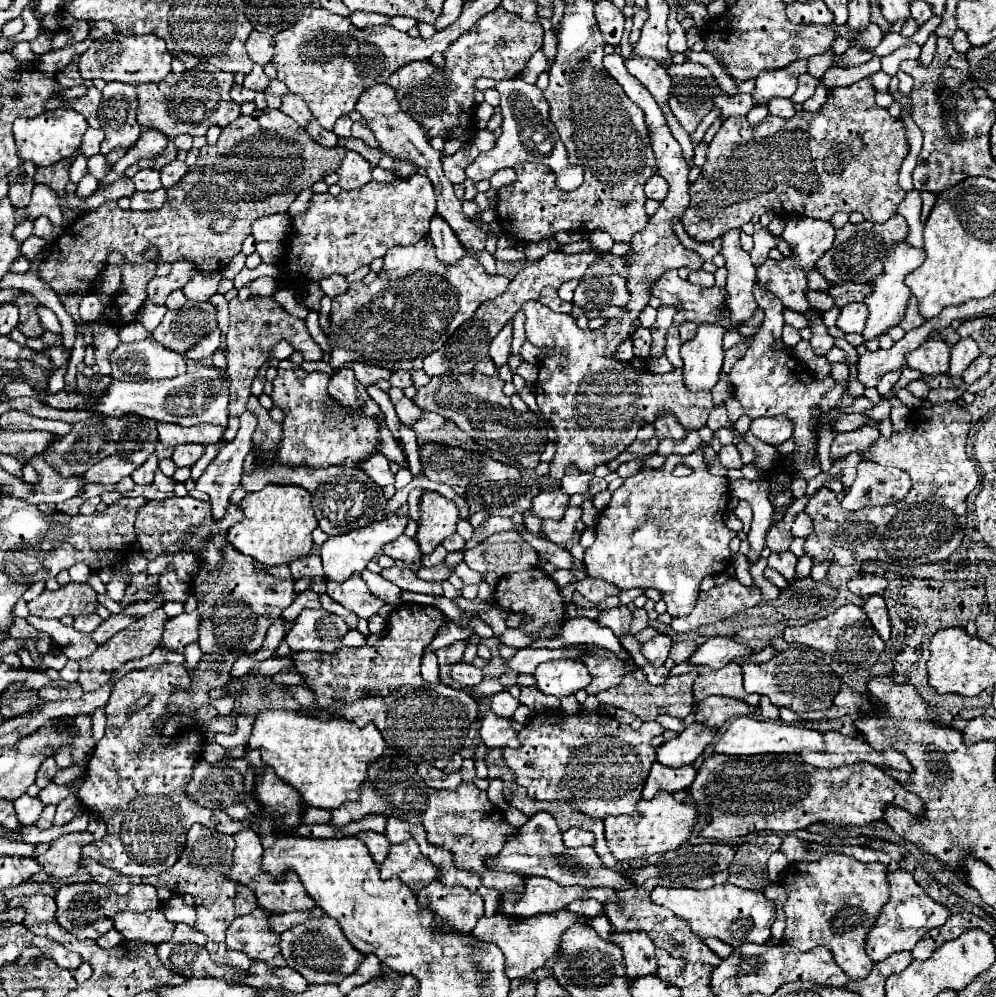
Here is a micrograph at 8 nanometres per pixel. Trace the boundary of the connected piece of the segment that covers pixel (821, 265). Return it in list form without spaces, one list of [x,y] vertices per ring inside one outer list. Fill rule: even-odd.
[[[896,215],[886,223],[874,225],[864,221],[862,225],[854,225],[854,223],[846,223],[842,229],[836,231],[836,241],[832,245],[832,249],[828,249],[828,253],[824,253],[824,257],[816,263],[816,269],[832,283],[832,285],[840,285],[840,283],[870,283],[876,277],[884,275],[884,261],[888,257],[888,253],[892,251],[892,247],[900,241],[904,241],[908,235],[908,225],[906,219]]]

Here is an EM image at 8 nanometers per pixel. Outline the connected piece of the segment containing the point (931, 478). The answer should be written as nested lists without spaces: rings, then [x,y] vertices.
[[[924,401],[922,407],[914,409],[908,419],[908,427],[902,433],[894,433],[890,439],[880,437],[868,453],[856,453],[860,459],[872,459],[880,465],[900,467],[912,479],[912,489],[904,501],[898,501],[888,507],[872,507],[862,511],[844,511],[840,509],[840,501],[828,487],[820,487],[808,501],[804,513],[814,521],[814,531],[806,539],[806,555],[814,565],[832,561],[838,565],[856,565],[862,561],[882,561],[900,567],[918,567],[928,563],[938,563],[948,559],[962,543],[966,531],[966,497],[976,487],[978,475],[976,467],[966,453],[966,439],[970,431],[970,413],[958,403],[930,405]]]

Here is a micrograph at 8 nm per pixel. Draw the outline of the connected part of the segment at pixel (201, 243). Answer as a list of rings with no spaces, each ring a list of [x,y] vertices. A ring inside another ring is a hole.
[[[270,107],[262,111],[256,109],[252,115],[242,115],[236,121],[232,121],[232,125],[224,127],[216,145],[204,145],[200,149],[196,165],[190,167],[188,173],[174,187],[166,191],[168,197],[172,197],[172,203],[166,203],[158,211],[122,211],[118,209],[116,203],[108,203],[108,205],[100,205],[100,209],[96,209],[94,213],[80,215],[52,243],[52,247],[48,249],[48,257],[40,265],[38,273],[62,297],[68,291],[84,291],[86,287],[90,287],[84,283],[92,283],[98,277],[100,269],[106,265],[106,253],[110,249],[124,253],[126,267],[122,271],[122,285],[116,293],[116,299],[112,301],[112,305],[119,311],[116,311],[116,315],[109,314],[104,319],[105,323],[110,323],[111,326],[121,327],[124,323],[134,321],[138,309],[146,301],[146,285],[156,275],[156,263],[150,263],[144,257],[144,253],[150,247],[158,249],[158,261],[186,259],[192,261],[200,271],[220,271],[220,267],[224,271],[230,259],[240,253],[242,241],[250,235],[252,221],[264,215],[288,213],[290,203],[298,197],[302,189],[310,189],[314,183],[322,181],[328,173],[338,171],[344,155],[346,155],[346,147],[318,145],[308,135],[306,129],[298,127],[296,121],[292,121],[280,109],[270,109]],[[224,215],[232,217],[230,229],[224,231],[222,235],[214,233],[210,225]]]

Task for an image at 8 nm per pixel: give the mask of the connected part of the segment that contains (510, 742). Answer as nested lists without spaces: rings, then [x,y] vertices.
[[[486,711],[482,715],[482,727],[480,727],[480,739],[486,747],[518,747],[520,741],[516,737],[516,731],[510,727],[510,719],[498,717],[492,711]]]

